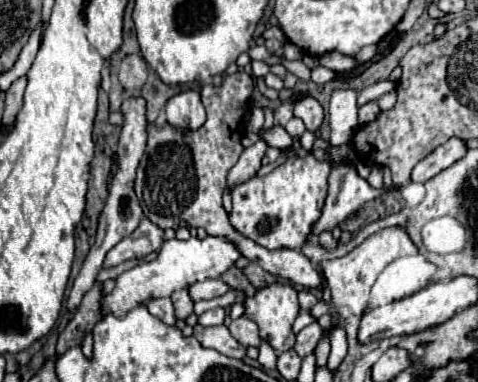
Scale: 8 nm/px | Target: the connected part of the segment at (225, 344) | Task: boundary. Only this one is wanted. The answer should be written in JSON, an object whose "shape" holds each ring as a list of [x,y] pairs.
{"shape":[[[196,324],[194,336],[198,336],[198,340],[204,348],[214,348],[220,354],[230,356],[230,358],[246,358],[246,346],[238,344],[238,340],[234,340],[234,336],[230,336],[226,326],[202,328]]]}

